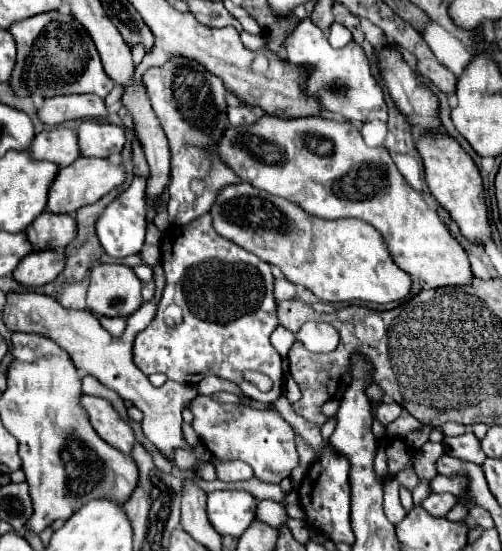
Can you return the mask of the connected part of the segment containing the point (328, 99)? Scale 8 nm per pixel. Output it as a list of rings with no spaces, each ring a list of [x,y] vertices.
[[[305,18],[287,36],[285,48],[289,62],[313,66],[307,92],[321,98],[321,104],[325,104],[327,110],[339,112],[341,116],[345,116],[345,120],[361,120],[361,122],[369,122],[375,118],[387,120],[387,104],[383,98],[383,90],[371,76],[365,52],[355,42],[349,42],[345,48],[335,50],[329,44],[327,34],[319,30],[309,18]]]

